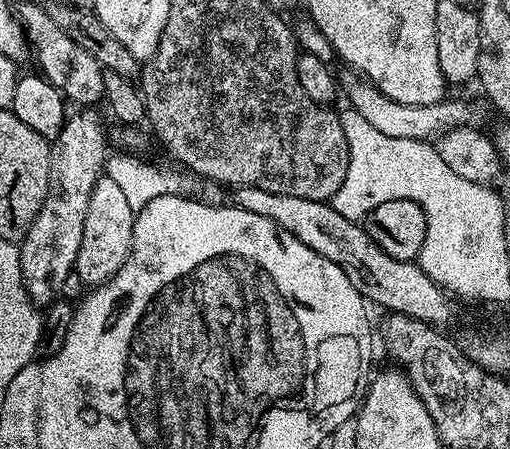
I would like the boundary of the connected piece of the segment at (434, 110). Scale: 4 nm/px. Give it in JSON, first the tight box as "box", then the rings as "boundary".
{"box":[338,71,472,141],"boundary":[[[355,71],[344,72],[348,73],[341,72],[338,81],[342,86],[343,96],[344,93],[348,96],[347,104],[354,111],[358,111],[358,115],[362,115],[362,119],[366,119],[366,123],[370,123],[370,127],[374,127],[374,131],[382,131],[382,135],[390,135],[394,139],[432,141],[440,138],[446,131],[459,125],[467,125],[472,121],[472,109],[464,101],[445,99],[429,105],[398,103],[386,96],[385,93],[381,93],[377,85],[372,84],[361,74]]]}

